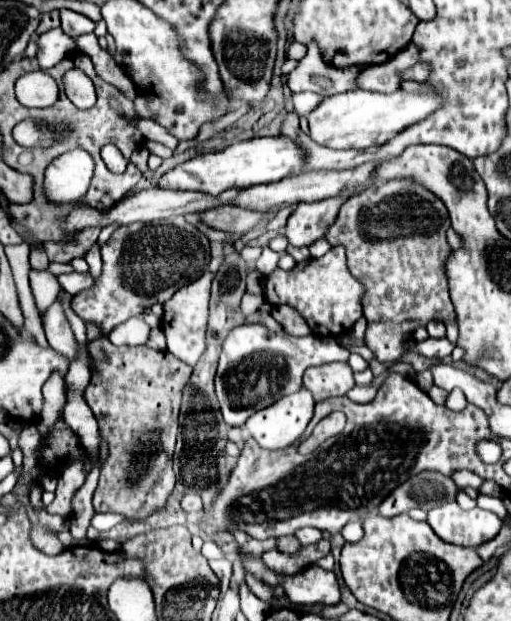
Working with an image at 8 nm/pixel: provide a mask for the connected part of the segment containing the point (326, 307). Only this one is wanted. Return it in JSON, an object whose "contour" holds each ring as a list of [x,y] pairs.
{"contour":[[[333,246],[321,258],[299,262],[289,272],[275,268],[271,274],[265,276],[265,300],[271,306],[289,304],[305,318],[311,332],[321,336],[341,336],[353,328],[353,324],[363,316],[359,302],[361,290],[363,286],[349,274],[345,266],[343,246]]]}

